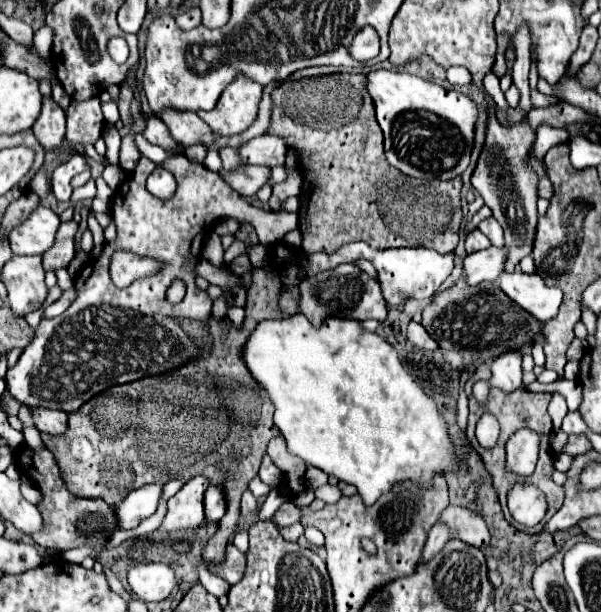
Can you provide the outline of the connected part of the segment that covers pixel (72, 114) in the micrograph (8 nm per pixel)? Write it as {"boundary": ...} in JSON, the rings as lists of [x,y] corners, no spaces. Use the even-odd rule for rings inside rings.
{"boundary":[[[89,98],[85,102],[71,102],[67,108],[67,140],[71,144],[93,144],[103,132],[105,120],[101,114],[101,100]]]}

